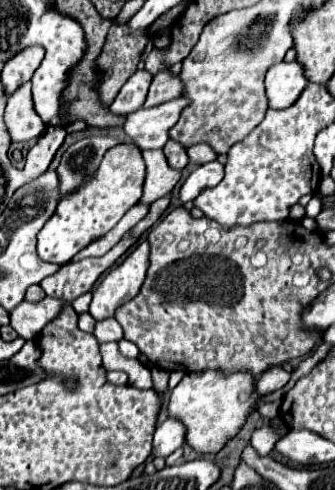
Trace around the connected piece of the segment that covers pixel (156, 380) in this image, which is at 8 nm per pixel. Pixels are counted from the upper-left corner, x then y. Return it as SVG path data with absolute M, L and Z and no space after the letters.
M152 367L152 383L154 383L154 389L160 391L160 393L166 393L168 391L168 381L170 373L160 369L160 367Z

